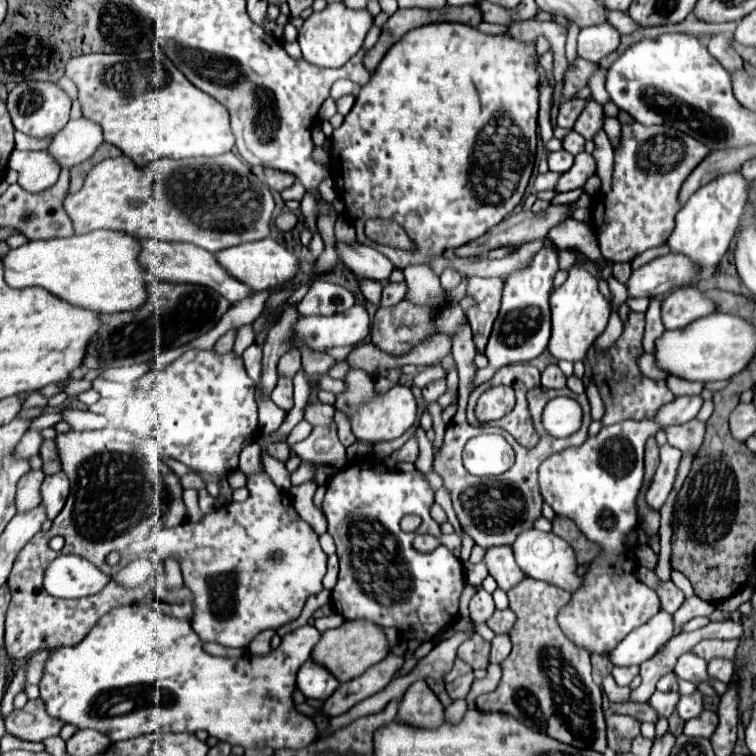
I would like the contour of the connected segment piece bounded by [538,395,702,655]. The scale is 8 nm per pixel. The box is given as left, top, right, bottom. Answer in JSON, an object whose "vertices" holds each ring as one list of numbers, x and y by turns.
{"vertices":[[676,397,674,403,666,403,662,411,654,419,642,419,642,421,622,421,616,425,602,427,598,435,588,437,580,447,568,447,560,453,550,455,538,471,538,483,544,501,564,517,570,517,578,529,586,535,588,541,596,543,600,547,598,557,588,565,586,575,582,577,584,591,576,591,566,607,558,613,558,623,564,635,576,645,590,653,610,653,632,629,648,623,658,611,660,611,660,599,658,595,646,587,642,581,636,579,636,561,634,561,634,545,630,541,630,533,638,525,638,511,636,511,636,497,644,481,644,443,650,435,656,435,658,429,664,425,682,425,696,417,696,413,702,407,702,397]]}

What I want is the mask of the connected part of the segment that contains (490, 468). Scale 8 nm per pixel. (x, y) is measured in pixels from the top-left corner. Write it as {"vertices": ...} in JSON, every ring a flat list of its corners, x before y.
{"vertices":[[478,435,470,439,470,455,476,455,480,477,500,475,514,465,514,451,502,435]]}

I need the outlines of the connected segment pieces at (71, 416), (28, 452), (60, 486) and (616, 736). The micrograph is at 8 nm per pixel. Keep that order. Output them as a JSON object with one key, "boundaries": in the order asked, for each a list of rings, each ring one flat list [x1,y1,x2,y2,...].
{"boundaries":[[[66,409,64,419,72,425,74,431,86,431,86,429,102,429,108,427,108,419,104,415,96,415,90,411,78,411,78,409]],[[30,429,24,437,22,437,22,441,18,443,18,455,20,457,24,457,24,459,30,459,32,455,36,455,38,451,40,451,40,445,42,445,42,441,44,441,44,437,42,437,42,433,38,431,38,429]],[[58,471,56,475,48,475,42,483,42,505,48,511,48,519,54,519,64,503,66,503,66,495,70,493,70,483,66,479,66,475,62,475,62,471]],[[612,713,606,719,608,725,608,747,614,753,628,753,630,741,640,733,640,721,630,715,616,715]]]}

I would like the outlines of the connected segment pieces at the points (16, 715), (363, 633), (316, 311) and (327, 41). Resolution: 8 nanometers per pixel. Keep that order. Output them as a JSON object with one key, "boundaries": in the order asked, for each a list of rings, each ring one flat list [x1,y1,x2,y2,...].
{"boundaries":[[[30,699,22,709,14,709,6,717,6,731,26,741,44,741,58,735,62,727,62,719,50,717,42,699]],[[356,619,356,621,344,621,336,629,324,631,320,641,314,645,310,659,326,667,330,673,334,673,334,677,340,683,344,683,362,675,370,665,382,661,386,655,388,655,388,641,386,641,386,635,380,631,380,627,372,621]],[[318,279,312,283,306,297,298,303,298,311,304,317,330,315,346,311,352,305,354,305,354,295,348,289,326,279]],[[328,3,324,11,312,13,298,31,302,57,316,67,342,67,360,51,372,23,374,17,368,9,350,9,344,3]]]}

